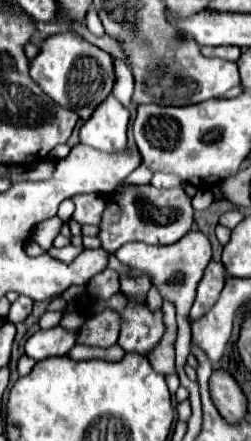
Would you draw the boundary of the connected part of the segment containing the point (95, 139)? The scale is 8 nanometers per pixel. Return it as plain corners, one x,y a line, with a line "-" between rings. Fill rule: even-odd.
110,94
80,128
80,142
98,150
122,150
126,142
128,108

